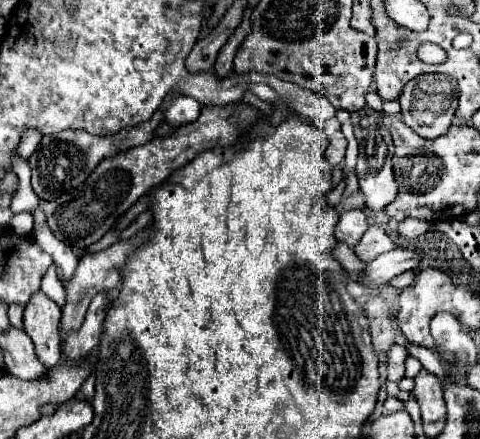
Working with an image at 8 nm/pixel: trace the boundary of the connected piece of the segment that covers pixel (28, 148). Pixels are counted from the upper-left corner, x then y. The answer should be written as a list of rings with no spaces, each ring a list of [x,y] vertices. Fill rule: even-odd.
[[[29,128],[29,130],[25,130],[23,132],[23,136],[21,136],[21,142],[19,142],[19,154],[21,156],[25,156],[25,158],[29,158],[31,154],[33,154],[33,150],[37,148],[37,144],[39,144],[39,140],[41,140],[41,132],[39,130],[35,130],[35,128]]]

